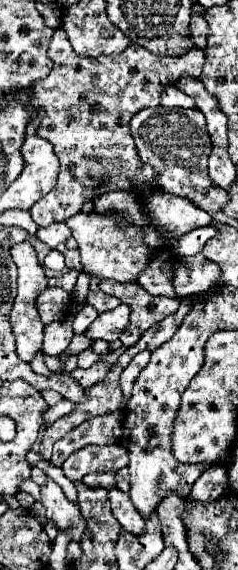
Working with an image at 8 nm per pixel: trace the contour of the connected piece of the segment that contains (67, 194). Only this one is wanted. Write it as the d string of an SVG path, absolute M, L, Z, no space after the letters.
M58 26L50 40L48 56L54 60L54 68L44 80L34 84L32 106L46 112L46 118L38 126L38 136L54 144L54 152L60 160L60 174L58 174L58 184L52 188L52 192L48 192L40 202L36 202L30 208L32 220L38 226L50 226L54 220L66 222L70 216L74 216L82 208L86 200L94 200L100 194L110 192L112 188L128 188L128 192L134 192L134 194L144 194L154 190L148 184L156 174L152 172L150 166L142 164L142 160L138 158L134 140L130 136L130 118L142 108L158 106L160 90L162 86L172 82L172 76L180 76L188 72L188 76L200 78L200 72L204 66L204 50L190 48L186 54L180 54L180 56L158 56L148 52L146 48L130 44L122 54L116 54L116 56L84 58L72 50L72 44L64 28Z

